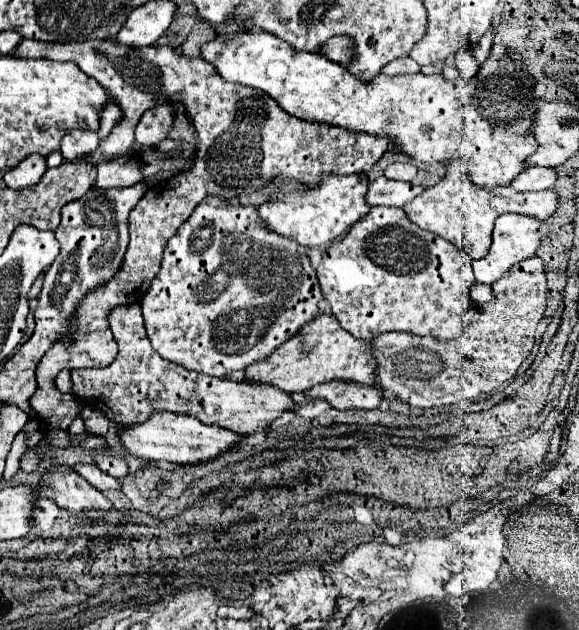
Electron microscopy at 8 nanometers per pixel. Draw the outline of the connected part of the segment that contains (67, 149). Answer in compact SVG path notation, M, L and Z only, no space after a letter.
M72 129L64 139L60 141L60 151L64 155L64 161L80 161L80 157L92 153L98 147L98 133L88 129Z

